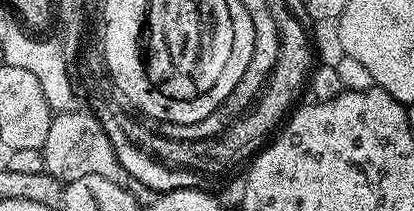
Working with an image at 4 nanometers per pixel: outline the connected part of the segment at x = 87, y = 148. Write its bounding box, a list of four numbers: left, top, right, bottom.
[42,111,128,183]

